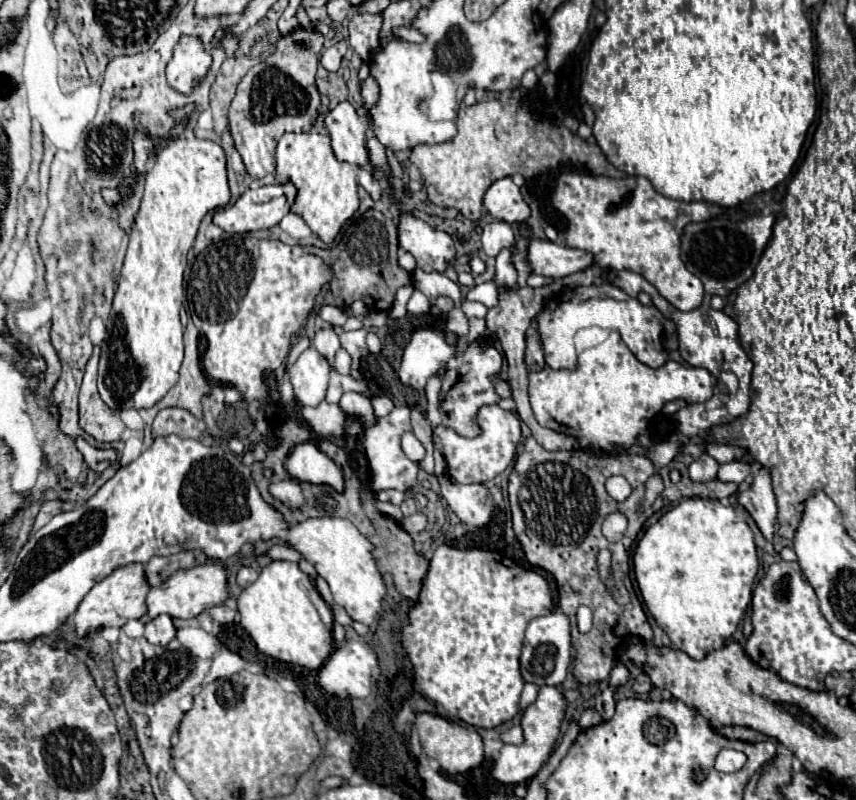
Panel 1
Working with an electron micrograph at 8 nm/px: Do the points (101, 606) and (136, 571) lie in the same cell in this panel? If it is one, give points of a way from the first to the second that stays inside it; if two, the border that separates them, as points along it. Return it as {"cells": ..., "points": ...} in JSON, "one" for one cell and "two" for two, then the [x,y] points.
{"cells":"one","points":[[121,588]]}

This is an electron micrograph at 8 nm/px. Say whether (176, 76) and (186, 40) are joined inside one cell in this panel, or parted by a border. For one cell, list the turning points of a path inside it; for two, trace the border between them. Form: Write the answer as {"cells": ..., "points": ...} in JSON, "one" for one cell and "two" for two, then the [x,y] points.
{"cells":"one","points":[[186,58]]}

